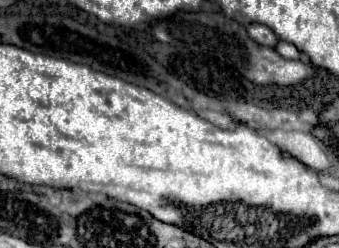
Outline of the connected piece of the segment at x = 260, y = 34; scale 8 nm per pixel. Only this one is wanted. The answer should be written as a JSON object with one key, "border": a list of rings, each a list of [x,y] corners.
{"border":[[[252,23],[252,25],[248,27],[248,33],[250,33],[250,37],[252,37],[254,41],[258,41],[260,45],[266,45],[266,47],[276,47],[276,43],[278,43],[276,33],[274,33],[270,27],[266,27],[266,25]]]}

